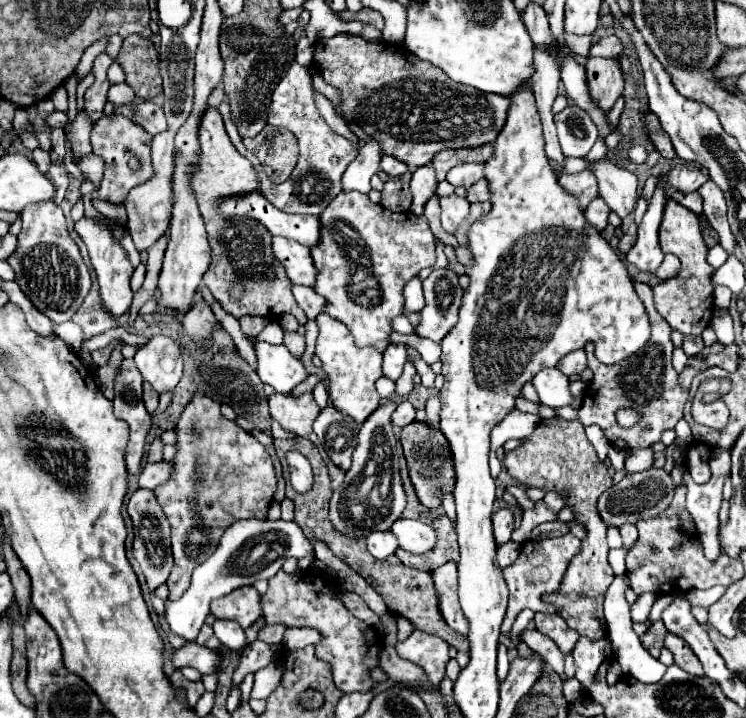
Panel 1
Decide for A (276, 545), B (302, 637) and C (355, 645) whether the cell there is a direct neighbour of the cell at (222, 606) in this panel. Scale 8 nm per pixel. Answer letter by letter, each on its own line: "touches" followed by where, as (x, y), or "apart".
A: touches (227, 594)
B: apart
C: touches (261, 607)

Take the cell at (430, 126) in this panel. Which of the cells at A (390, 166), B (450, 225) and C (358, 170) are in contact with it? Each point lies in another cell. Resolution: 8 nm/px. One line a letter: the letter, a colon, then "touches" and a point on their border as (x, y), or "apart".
A: touches (398, 159)
B: apart
C: touches (379, 142)

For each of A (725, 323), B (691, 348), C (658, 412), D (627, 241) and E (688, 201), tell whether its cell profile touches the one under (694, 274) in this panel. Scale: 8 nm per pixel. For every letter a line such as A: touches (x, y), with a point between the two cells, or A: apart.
A: touches (712, 315)
B: touches (693, 335)
C: touches (659, 312)
D: apart
E: touches (684, 206)

